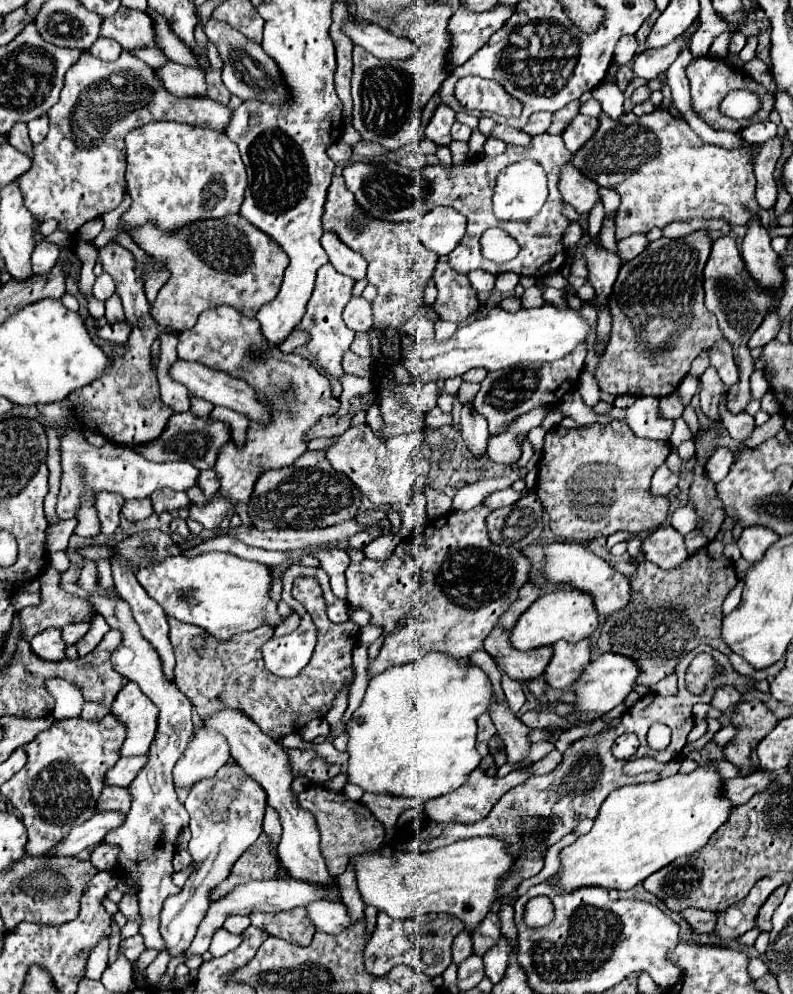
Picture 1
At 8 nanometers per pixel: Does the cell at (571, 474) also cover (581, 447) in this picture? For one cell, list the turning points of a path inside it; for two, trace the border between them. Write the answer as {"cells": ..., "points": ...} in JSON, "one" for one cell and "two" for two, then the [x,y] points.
{"cells":"one","points":[[577,461]]}

